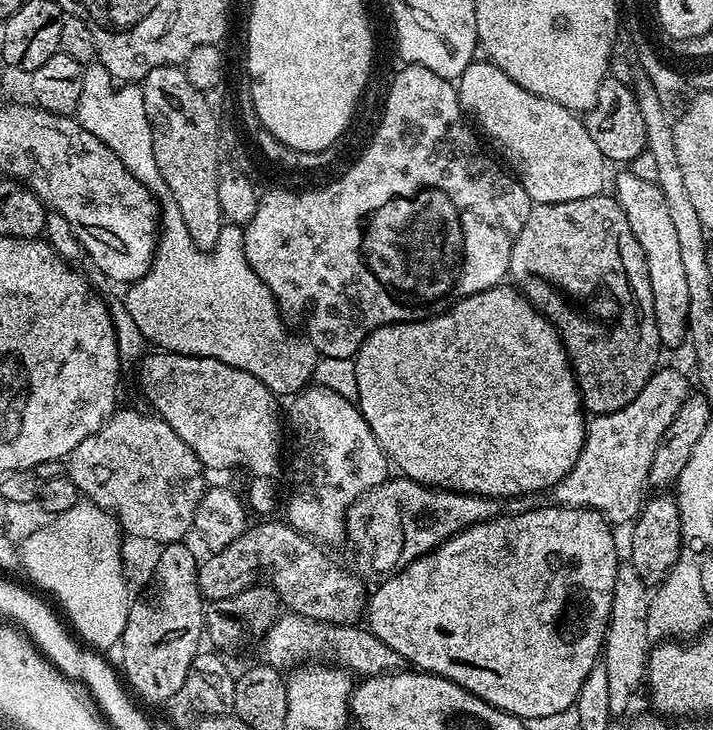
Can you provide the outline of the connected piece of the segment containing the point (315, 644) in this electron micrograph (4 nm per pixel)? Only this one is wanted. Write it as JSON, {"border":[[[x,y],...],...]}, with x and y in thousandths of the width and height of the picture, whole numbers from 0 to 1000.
{"border":[[[397,840],[372,866],[370,881],[372,908],[394,918],[428,908],[435,903],[447,903],[452,896],[468,901],[473,911],[488,916],[492,922],[509,927],[539,926],[562,919],[569,910],[555,890],[536,879],[512,859],[501,856],[460,855],[450,849],[432,848],[415,840]]]}

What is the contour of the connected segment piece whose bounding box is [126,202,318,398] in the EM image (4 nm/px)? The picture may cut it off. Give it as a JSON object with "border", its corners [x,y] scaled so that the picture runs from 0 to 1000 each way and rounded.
{"border":[[[236,277],[224,285],[224,310],[222,314],[222,327],[219,332],[219,347],[213,355],[213,367],[196,384],[185,385],[180,400],[180,427],[178,437],[187,438],[194,444],[198,458],[209,473],[217,474],[224,479],[238,482],[252,482],[257,488],[293,488],[295,490],[306,490],[311,496],[317,496],[323,501],[328,501],[334,507],[345,507],[345,512],[356,512],[356,518],[362,518],[370,527],[386,537],[388,544],[404,545],[421,536],[436,522],[442,512],[442,504],[446,495],[446,484],[443,475],[425,459],[408,460],[404,456],[405,445],[401,442],[400,434],[396,432],[393,422],[387,418],[387,411],[381,407],[381,400],[367,386],[367,381],[362,381],[362,375],[356,375],[356,370],[351,364],[351,359],[342,347],[342,314],[335,307],[316,305],[310,311],[306,321],[306,332],[296,344],[286,344],[279,340],[266,326],[266,321],[261,315],[261,310],[255,304],[255,293],[250,293],[247,281]]]}

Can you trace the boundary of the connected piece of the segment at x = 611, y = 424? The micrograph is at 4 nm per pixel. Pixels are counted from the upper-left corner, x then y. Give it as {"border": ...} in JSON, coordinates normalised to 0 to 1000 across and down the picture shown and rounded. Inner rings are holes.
{"border":[[[921,503],[920,511],[909,519],[906,529],[900,529],[900,534],[895,534],[895,545],[889,545],[884,556],[861,562],[861,567],[830,570],[823,577],[819,610],[811,622],[811,633],[783,659],[780,667],[773,670],[771,679],[778,689],[792,696],[832,696],[835,701],[843,701],[849,712],[860,721],[885,719],[898,705],[898,699],[906,689],[903,668],[910,667],[912,636],[923,605],[968,538],[964,518],[948,504],[931,503]]]}

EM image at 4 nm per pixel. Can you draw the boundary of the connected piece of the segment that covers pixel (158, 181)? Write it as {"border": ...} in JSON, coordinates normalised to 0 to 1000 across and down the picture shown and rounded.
{"border":[[[139,85],[122,89],[115,107],[115,134],[107,147],[104,163],[122,181],[132,184],[132,189],[160,205],[171,227],[177,227],[177,233],[182,233],[182,238],[188,238],[199,255],[209,258],[220,270],[236,268],[236,256],[222,233],[222,222],[216,222],[213,179],[205,162],[202,123],[195,114],[165,112],[154,96],[149,96]]]}

